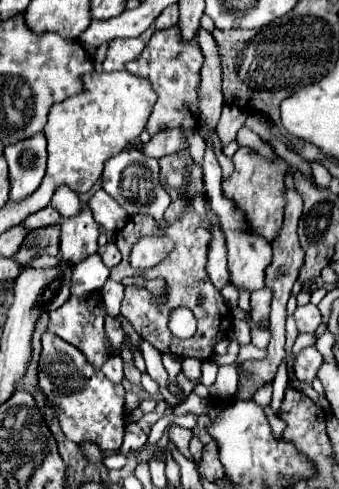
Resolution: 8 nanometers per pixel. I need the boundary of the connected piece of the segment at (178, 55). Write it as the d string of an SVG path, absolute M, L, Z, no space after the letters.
M178 25L156 31L152 35L150 43L146 45L144 53L136 61L132 61L132 65L128 65L128 73L148 79L154 93L158 95L152 115L146 125L146 131L150 135L156 135L162 125L172 129L172 127L180 127L180 125L194 127L198 123L196 87L198 87L200 65L202 65L202 53L200 53L200 45L198 45L196 35L192 37L192 41L182 41Z

